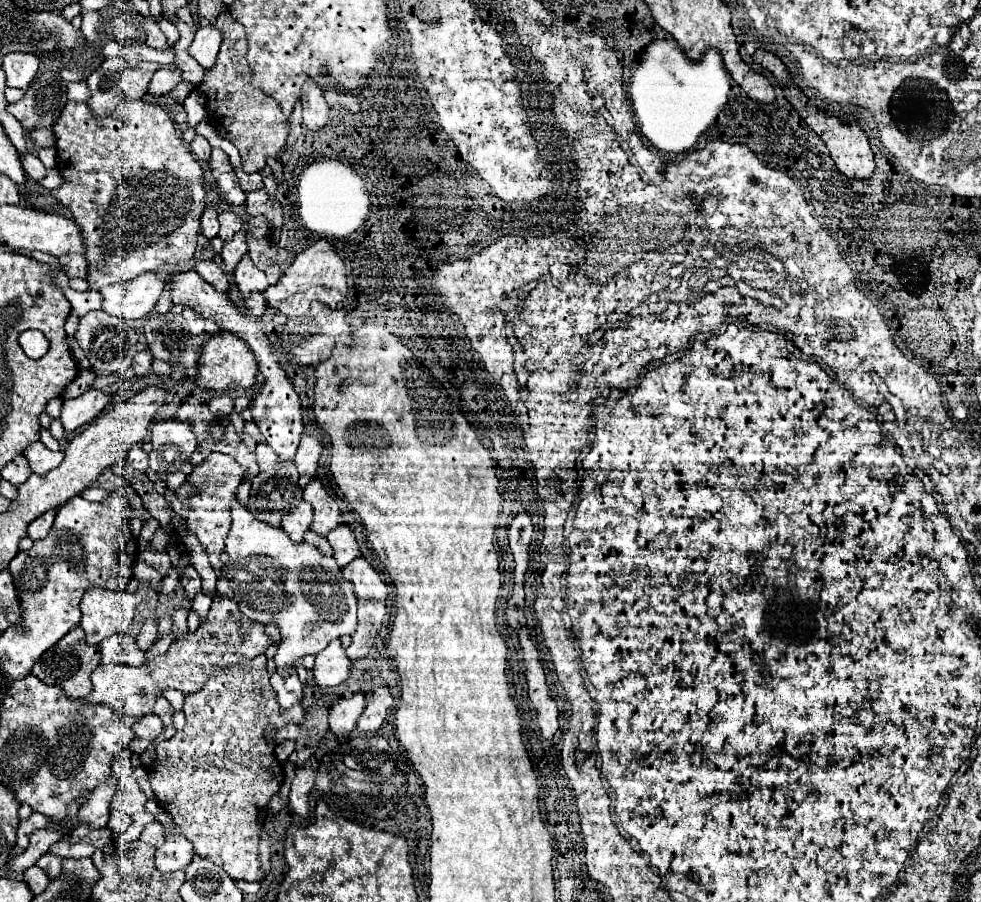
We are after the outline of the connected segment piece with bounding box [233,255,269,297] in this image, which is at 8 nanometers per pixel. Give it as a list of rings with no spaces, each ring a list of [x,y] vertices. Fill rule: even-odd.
[[[243,255],[243,259],[239,261],[233,275],[235,275],[235,283],[243,297],[249,297],[255,291],[265,291],[269,287],[267,275],[251,263],[249,255]]]

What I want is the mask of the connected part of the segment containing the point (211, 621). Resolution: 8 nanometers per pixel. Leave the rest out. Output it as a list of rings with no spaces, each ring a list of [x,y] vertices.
[[[215,597],[213,605],[209,609],[209,615],[205,623],[193,633],[189,631],[183,639],[171,643],[169,651],[145,661],[139,667],[127,667],[127,665],[99,665],[93,671],[93,691],[83,697],[81,701],[85,705],[109,705],[117,715],[135,715],[143,717],[151,713],[153,699],[163,693],[165,687],[173,687],[183,693],[193,693],[203,687],[203,683],[213,673],[213,667],[227,667],[233,663],[241,663],[247,659],[253,659],[259,653],[265,653],[271,645],[271,639],[265,635],[261,623],[253,623],[251,619],[245,619],[241,615],[237,603],[231,599]]]

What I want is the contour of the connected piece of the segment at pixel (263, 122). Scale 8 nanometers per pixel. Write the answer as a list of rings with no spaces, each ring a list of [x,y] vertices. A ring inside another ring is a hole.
[[[227,7],[219,13],[219,19],[215,19],[213,27],[223,33],[223,43],[215,67],[207,69],[203,81],[199,83],[199,89],[205,93],[207,101],[207,121],[221,137],[229,139],[239,149],[245,173],[260,172],[263,165],[267,165],[267,157],[277,157],[281,161],[283,153],[293,153],[283,149],[283,141],[287,145],[289,119],[281,113],[275,99],[249,83],[251,71],[245,61],[247,39],[243,27],[229,15]]]

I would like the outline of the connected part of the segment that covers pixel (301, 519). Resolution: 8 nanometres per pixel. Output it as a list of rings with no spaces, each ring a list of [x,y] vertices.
[[[301,501],[293,511],[289,511],[289,513],[285,515],[285,519],[281,521],[281,529],[283,529],[295,543],[301,543],[305,531],[307,531],[309,525],[311,525],[311,519],[313,519],[313,507],[311,507],[311,503]]]

